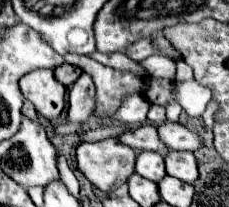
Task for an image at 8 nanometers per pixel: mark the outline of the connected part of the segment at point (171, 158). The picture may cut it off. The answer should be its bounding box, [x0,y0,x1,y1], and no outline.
[164,151,198,183]

